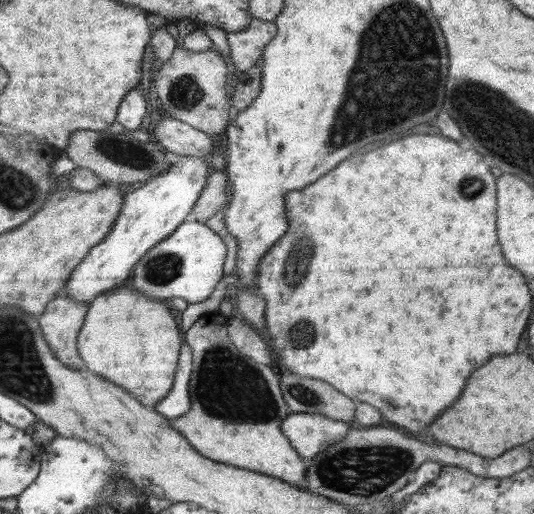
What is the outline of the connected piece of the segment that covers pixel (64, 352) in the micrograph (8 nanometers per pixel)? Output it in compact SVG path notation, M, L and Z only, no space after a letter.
M61 292L46 308L39 318L39 326L53 354L71 370L85 368L78 353L77 339L88 309L87 304L73 301L69 295Z

